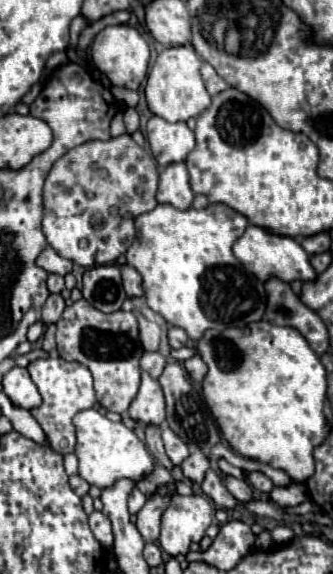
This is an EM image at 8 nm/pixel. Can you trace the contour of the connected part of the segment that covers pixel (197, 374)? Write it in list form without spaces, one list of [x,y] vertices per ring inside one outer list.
[[[196,355],[196,357],[192,357],[192,359],[188,359],[186,363],[184,363],[184,367],[186,367],[186,371],[188,371],[188,375],[192,377],[192,381],[202,381],[204,377],[206,377],[206,373],[208,373],[208,365]]]

